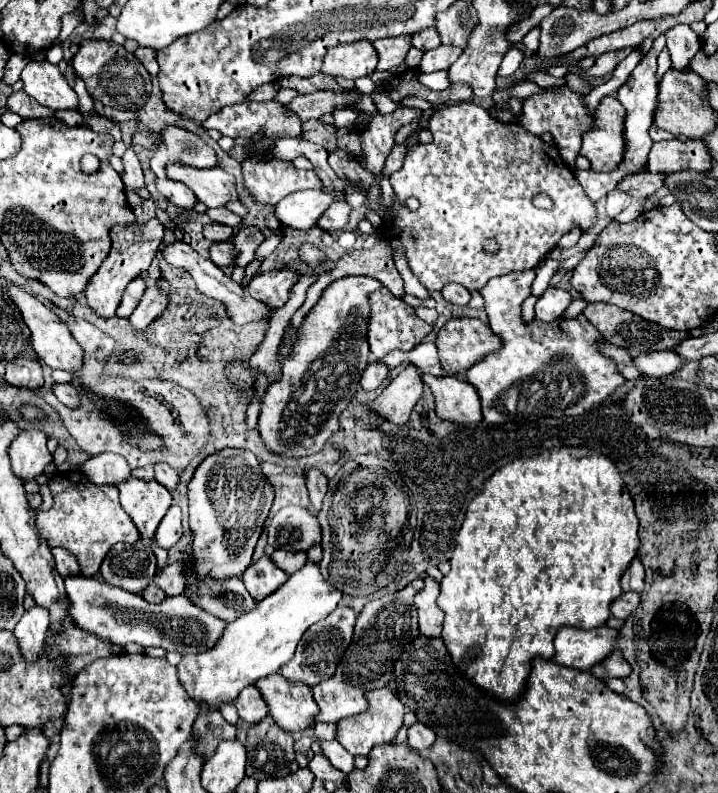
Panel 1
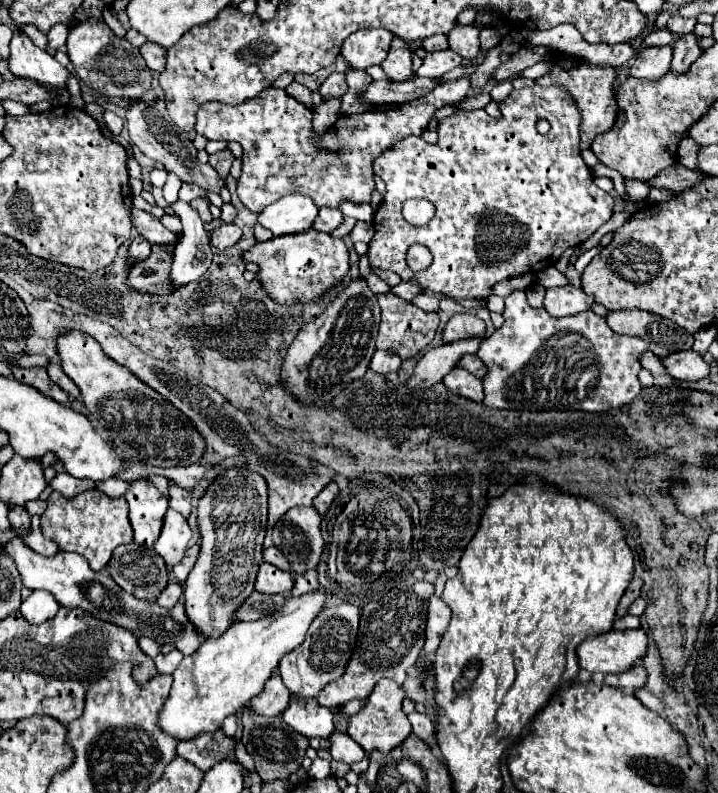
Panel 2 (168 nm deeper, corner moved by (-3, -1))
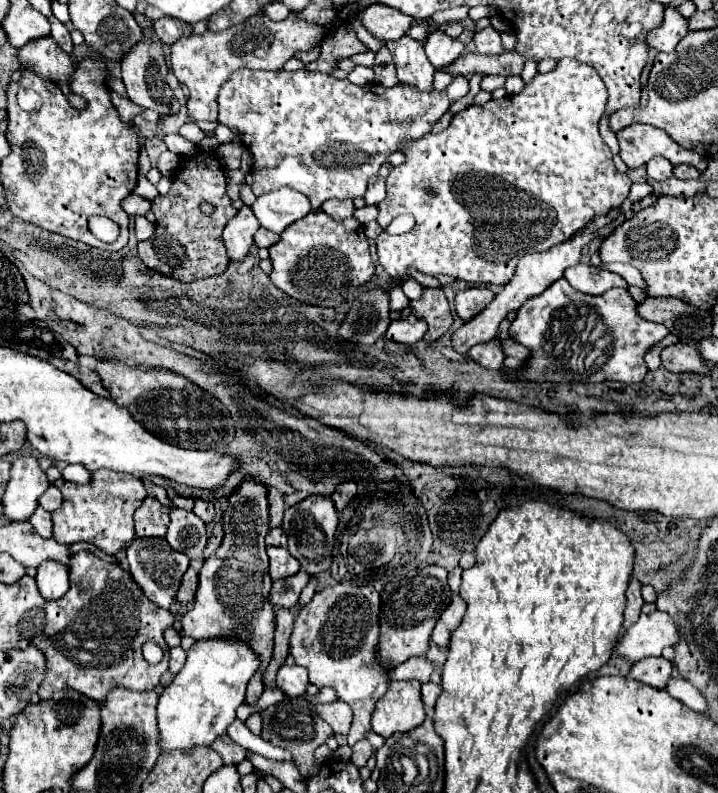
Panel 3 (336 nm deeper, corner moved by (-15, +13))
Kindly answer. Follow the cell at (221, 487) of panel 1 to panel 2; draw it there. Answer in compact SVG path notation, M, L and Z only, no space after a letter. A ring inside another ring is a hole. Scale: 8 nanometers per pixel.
M231 468L217 476L199 500L197 526L201 532L201 550L185 580L185 610L195 628L207 638L223 634L233 622L233 612L253 592L255 576L263 562L267 506L265 478L259 474L259 484L247 488L243 468Z

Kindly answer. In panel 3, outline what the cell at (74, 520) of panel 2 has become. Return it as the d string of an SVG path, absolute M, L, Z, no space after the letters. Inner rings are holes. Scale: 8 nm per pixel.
M97 470L91 474L91 482L87 486L65 482L61 492L63 506L53 512L53 538L59 544L89 542L107 554L117 554L135 538L133 512L145 498L145 484L141 478L111 470Z

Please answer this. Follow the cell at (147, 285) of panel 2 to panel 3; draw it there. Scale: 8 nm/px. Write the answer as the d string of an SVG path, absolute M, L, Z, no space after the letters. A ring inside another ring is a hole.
M199 150L197 156L183 158L183 164L171 174L171 178L171 190L153 200L151 212L157 218L155 232L149 240L139 242L141 260L151 270L179 282L193 282L223 274L229 258L221 242L221 232L237 210L231 206L231 200L225 192L227 180L219 156L215 152ZM201 202L209 202L215 208L213 214L203 214Z

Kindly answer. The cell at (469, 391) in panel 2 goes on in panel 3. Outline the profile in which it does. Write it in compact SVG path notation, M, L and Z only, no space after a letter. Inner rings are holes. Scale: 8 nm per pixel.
M493 338L489 342L473 346L469 350L469 356L471 356L471 360L475 360L477 364L481 364L485 368L503 368L505 352L503 352L501 342L497 338Z

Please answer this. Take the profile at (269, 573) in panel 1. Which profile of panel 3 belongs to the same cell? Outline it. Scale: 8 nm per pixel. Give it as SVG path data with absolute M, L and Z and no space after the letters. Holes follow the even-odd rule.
M267 548L269 564L271 564L271 578L281 580L299 572L299 562L285 550L285 548Z

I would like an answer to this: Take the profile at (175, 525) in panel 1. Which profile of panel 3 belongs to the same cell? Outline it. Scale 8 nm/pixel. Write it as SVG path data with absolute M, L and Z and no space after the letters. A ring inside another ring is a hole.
M175 508L171 510L171 524L165 538L177 552L187 554L191 560L199 560L207 546L205 522L193 512Z

